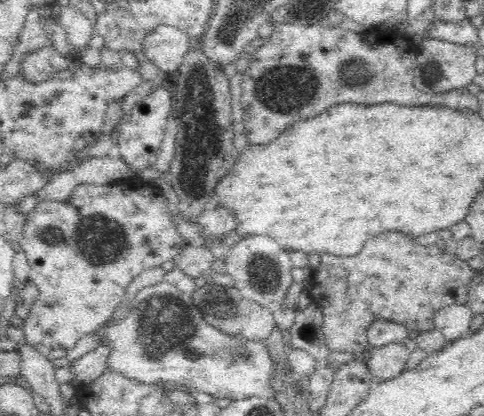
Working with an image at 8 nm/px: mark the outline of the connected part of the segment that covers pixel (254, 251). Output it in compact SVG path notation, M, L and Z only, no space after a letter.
M255 235L240 239L233 247L228 249L224 262L226 272L233 279L233 287L241 294L243 299L257 303L273 314L276 325L286 328L293 323L296 311L287 303L287 289L293 283L293 261L290 251L279 245L279 242L267 235Z

